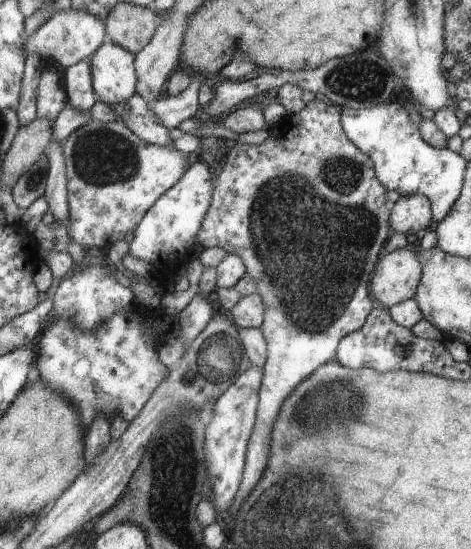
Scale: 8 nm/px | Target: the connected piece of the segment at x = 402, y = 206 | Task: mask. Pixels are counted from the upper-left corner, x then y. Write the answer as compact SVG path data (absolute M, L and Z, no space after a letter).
M414 194L401 195L393 203L391 224L395 233L402 236L414 237L418 231L424 231L430 225L432 217L431 201L428 196Z

